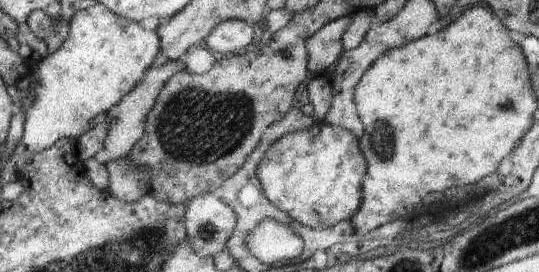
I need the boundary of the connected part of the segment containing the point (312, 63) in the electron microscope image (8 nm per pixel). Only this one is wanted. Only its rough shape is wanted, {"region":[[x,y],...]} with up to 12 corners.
{"region":[[351,16],[326,24],[305,41],[307,70],[323,75],[344,52]]}

